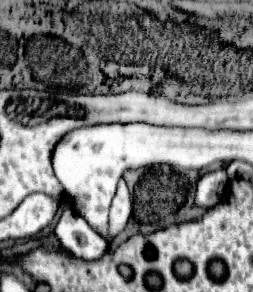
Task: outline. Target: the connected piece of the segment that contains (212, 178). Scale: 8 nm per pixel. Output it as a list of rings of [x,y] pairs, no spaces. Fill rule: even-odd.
[[[218,168],[214,172],[208,172],[200,178],[198,188],[196,188],[196,204],[210,208],[220,202],[220,196],[228,184],[228,174],[226,168]],[[218,186],[220,186],[220,196],[218,196]]]

